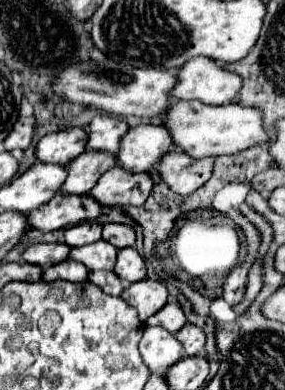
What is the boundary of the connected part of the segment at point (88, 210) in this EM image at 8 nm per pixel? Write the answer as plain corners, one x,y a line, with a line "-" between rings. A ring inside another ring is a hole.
55,195
51,201
27,215
29,229
49,233
67,225
93,221
101,213
101,205
95,205
87,195

